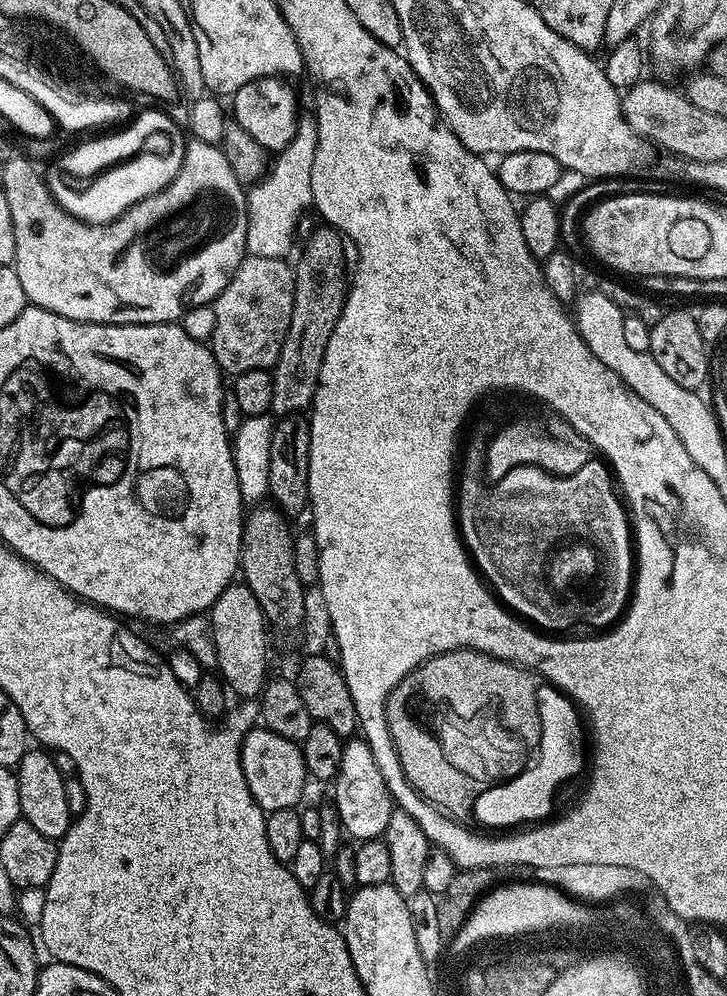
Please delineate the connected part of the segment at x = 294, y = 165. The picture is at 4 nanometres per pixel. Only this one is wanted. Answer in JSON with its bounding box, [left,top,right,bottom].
[247,127,318,258]

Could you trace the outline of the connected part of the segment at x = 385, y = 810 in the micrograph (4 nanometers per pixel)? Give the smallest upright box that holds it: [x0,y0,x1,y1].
[334,738,394,842]

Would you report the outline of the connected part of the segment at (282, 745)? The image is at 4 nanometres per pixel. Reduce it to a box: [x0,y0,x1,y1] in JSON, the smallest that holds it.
[240,726,310,813]

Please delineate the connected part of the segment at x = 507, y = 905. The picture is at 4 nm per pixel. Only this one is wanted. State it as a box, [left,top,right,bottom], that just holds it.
[461,880,571,934]

